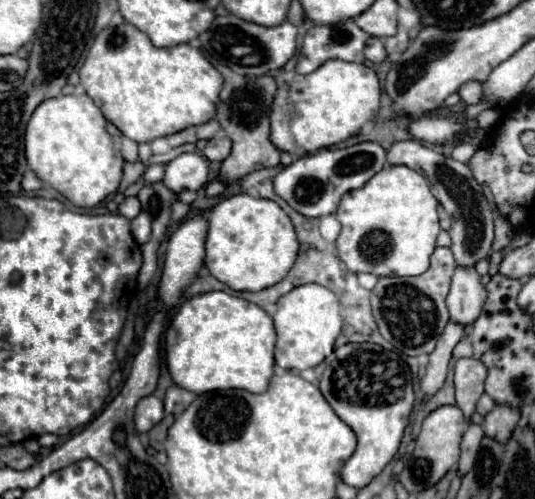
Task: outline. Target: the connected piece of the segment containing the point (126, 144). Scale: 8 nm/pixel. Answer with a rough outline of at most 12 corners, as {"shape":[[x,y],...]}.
{"shape":[[111,130],[111,136],[117,134],[121,144],[121,154],[127,162],[137,162],[137,142]]}

